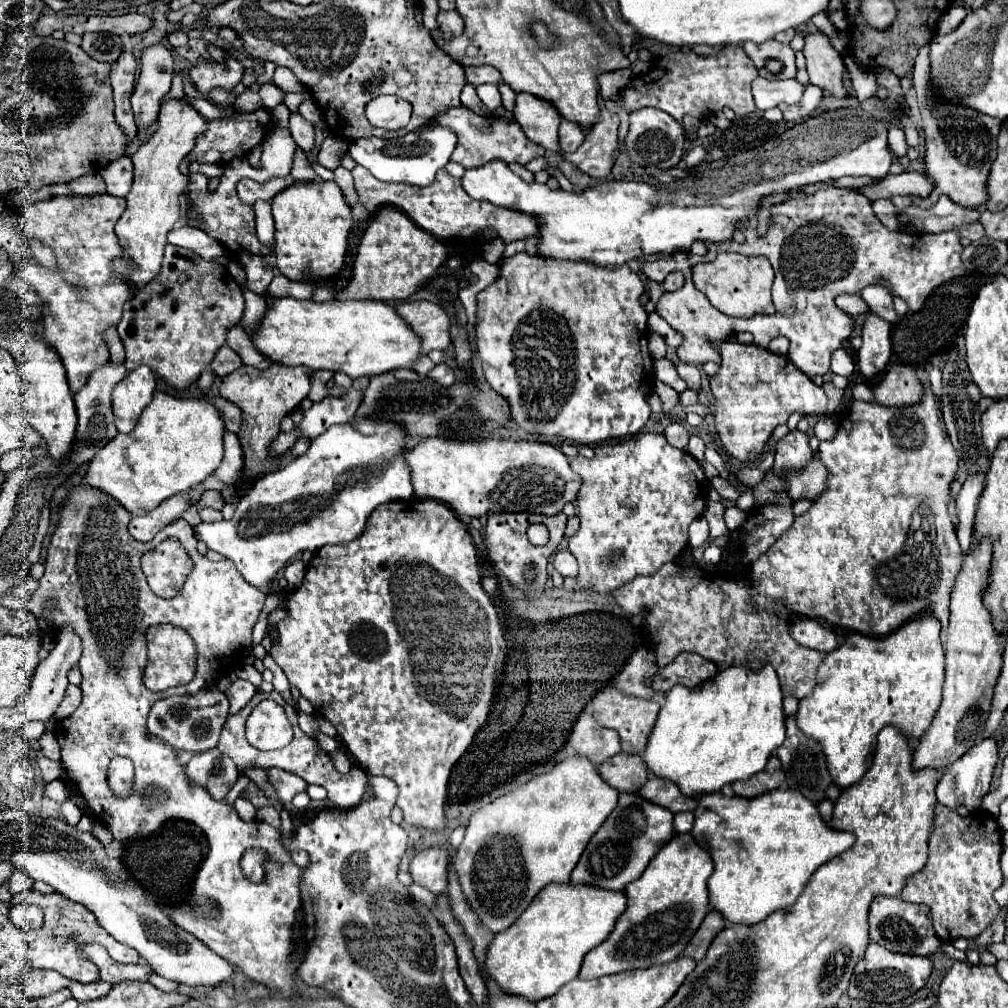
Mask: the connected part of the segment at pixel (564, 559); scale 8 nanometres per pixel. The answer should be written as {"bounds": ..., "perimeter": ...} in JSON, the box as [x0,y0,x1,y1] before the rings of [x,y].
{"bounds":[552,550,578,578],"perimeter":[[[558,550],[558,552],[554,554],[552,564],[554,564],[554,568],[556,568],[564,578],[578,574],[578,564],[576,564],[576,558],[572,556],[570,550]]]}

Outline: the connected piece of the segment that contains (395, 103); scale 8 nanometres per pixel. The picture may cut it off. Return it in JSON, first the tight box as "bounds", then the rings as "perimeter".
{"bounds":[366,96,410,130],"perimeter":[[[376,96],[366,106],[366,118],[372,126],[386,130],[400,130],[410,122],[410,106],[396,96]]]}

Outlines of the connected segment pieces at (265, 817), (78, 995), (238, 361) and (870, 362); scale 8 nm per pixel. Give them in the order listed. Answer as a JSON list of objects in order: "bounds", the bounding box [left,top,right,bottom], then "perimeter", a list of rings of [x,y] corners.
[{"bounds":[256,806,280,828],"perimeter":[[[262,806],[262,808],[258,808],[256,810],[256,818],[260,822],[268,822],[274,828],[280,828],[280,814],[278,814],[278,808],[274,808],[274,806]]]},{"bounds":[70,980,112,1002],"perimeter":[[[96,980],[96,982],[90,982],[90,984],[72,982],[72,984],[70,984],[70,990],[72,990],[72,996],[74,996],[78,1002],[84,1002],[84,1000],[102,998],[104,994],[108,994],[108,990],[112,990],[112,984],[108,984],[108,982],[104,982],[104,980]]]},{"bounds":[212,346,244,378],"perimeter":[[[222,346],[218,352],[216,352],[216,356],[214,356],[214,360],[212,360],[212,370],[214,370],[214,374],[218,374],[220,378],[224,378],[226,374],[230,374],[230,372],[234,372],[234,370],[238,370],[240,366],[244,366],[244,362],[242,362],[242,358],[230,348],[230,346]]]},{"bounds":[858,310,892,378],"perimeter":[[[872,310],[866,312],[866,320],[862,326],[862,348],[858,350],[860,372],[866,378],[876,376],[888,366],[890,354],[892,354],[890,322],[886,322]]]}]

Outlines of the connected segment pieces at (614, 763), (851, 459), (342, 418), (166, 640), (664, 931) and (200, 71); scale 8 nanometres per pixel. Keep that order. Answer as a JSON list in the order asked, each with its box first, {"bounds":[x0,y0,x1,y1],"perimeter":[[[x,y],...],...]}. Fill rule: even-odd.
[{"bounds":[598,752,650,792],"perimeter":[[[624,752],[600,764],[598,772],[610,786],[614,786],[620,792],[636,792],[650,778],[642,756],[624,754]]]},{"bounds":[612,382,962,698],"perimeter":[[[922,382],[924,386],[924,396],[918,404],[912,406],[900,406],[900,408],[890,408],[890,406],[880,406],[878,402],[862,402],[862,400],[854,400],[850,410],[847,412],[839,426],[836,436],[828,442],[820,442],[820,460],[824,462],[824,466],[828,468],[828,478],[826,478],[826,490],[814,500],[814,504],[810,506],[808,512],[796,516],[794,524],[756,560],[752,562],[750,570],[756,570],[756,576],[750,576],[752,584],[746,582],[732,582],[732,580],[722,580],[718,576],[708,576],[706,572],[700,572],[700,568],[676,568],[674,562],[668,562],[666,566],[662,566],[654,576],[638,576],[636,580],[624,584],[622,588],[616,588],[612,592],[616,604],[626,610],[628,614],[642,614],[644,623],[648,627],[652,642],[652,650],[656,654],[656,664],[658,668],[664,668],[668,662],[674,660],[674,656],[678,652],[696,652],[708,660],[714,660],[720,668],[732,666],[732,662],[746,662],[750,668],[760,668],[764,662],[772,662],[784,694],[794,694],[798,698],[806,698],[808,694],[812,694],[812,690],[816,688],[816,670],[820,666],[820,652],[810,650],[806,646],[796,644],[796,640],[792,640],[790,636],[790,624],[788,624],[788,614],[796,612],[808,618],[824,618],[832,624],[838,624],[842,628],[850,628],[860,634],[866,636],[888,636],[892,630],[900,628],[908,618],[920,614],[920,612],[932,612],[940,618],[942,628],[948,626],[948,602],[950,602],[950,592],[954,586],[954,578],[960,570],[962,564],[962,548],[958,544],[956,532],[954,532],[954,524],[950,520],[948,514],[948,502],[952,500],[950,494],[950,484],[956,478],[958,472],[958,456],[956,450],[946,434],[946,426],[942,422],[942,412],[940,412],[940,398],[934,396],[932,388],[928,382]]]},{"bounds":[298,390,362,442],"perimeter":[[[350,390],[342,398],[326,396],[322,402],[316,402],[308,412],[304,412],[304,418],[298,426],[298,438],[308,438],[310,442],[324,434],[334,424],[346,424],[354,418],[356,406],[360,406],[362,392]]]},{"bounds":[144,626,196,690],"perimeter":[[[152,626],[146,632],[148,642],[148,664],[144,672],[144,684],[154,690],[168,690],[172,686],[188,684],[196,676],[196,642],[176,626]]]},{"bounds":[578,832,714,980],"perimeter":[[[690,832],[676,834],[668,846],[652,858],[644,874],[624,888],[628,896],[626,912],[618,918],[612,934],[586,954],[578,978],[592,980],[678,958],[710,910],[708,878],[712,872],[714,862],[710,852],[704,850]]]},{"bounds":[190,56,244,102],"perimeter":[[[226,56],[224,64],[200,60],[190,70],[190,78],[194,80],[200,96],[206,98],[208,102],[214,102],[210,98],[210,92],[214,88],[222,88],[224,92],[232,92],[232,88],[242,80],[242,74],[244,74],[244,66],[238,60],[234,60],[232,56]]]}]

